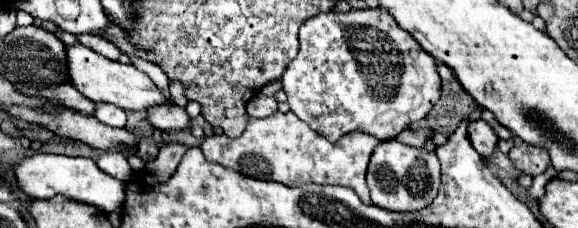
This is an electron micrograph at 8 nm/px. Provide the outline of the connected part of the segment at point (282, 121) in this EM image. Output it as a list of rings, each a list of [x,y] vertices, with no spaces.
[[[277,111],[267,119],[249,119],[245,133],[237,139],[229,139],[227,135],[205,137],[201,143],[201,151],[207,161],[219,163],[253,179],[277,181],[287,187],[301,187],[305,183],[351,187],[359,195],[359,199],[369,205],[371,199],[365,185],[365,171],[371,151],[377,143],[379,141],[373,135],[361,131],[347,133],[337,143],[329,143],[323,135],[315,133],[291,111]]]

